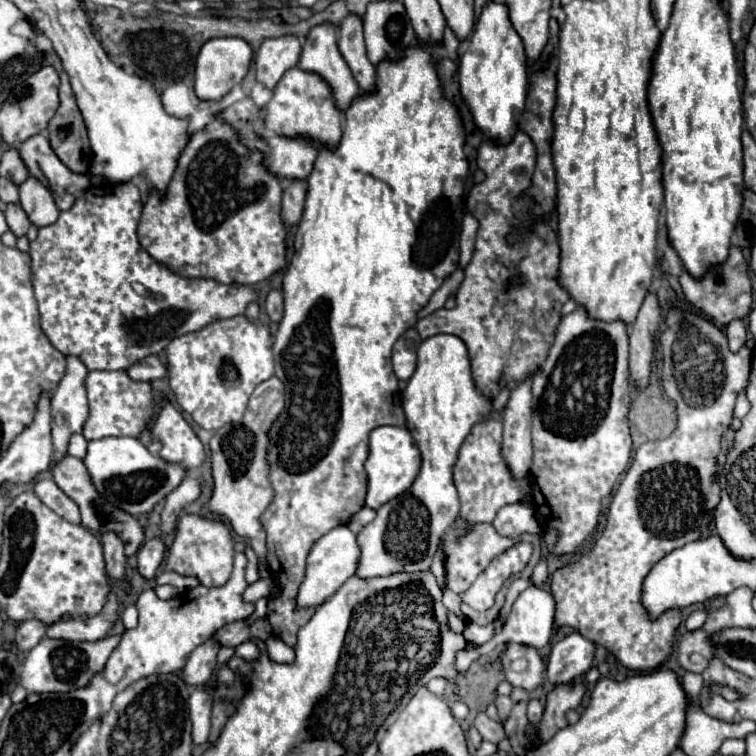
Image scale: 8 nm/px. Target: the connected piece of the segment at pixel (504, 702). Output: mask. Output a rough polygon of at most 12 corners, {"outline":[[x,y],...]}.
{"outline":[[497,695],[495,707],[501,719],[511,713],[511,697]]}

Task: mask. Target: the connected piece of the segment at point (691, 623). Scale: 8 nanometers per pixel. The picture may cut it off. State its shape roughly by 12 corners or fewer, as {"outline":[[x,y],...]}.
{"outline":[[693,611],[685,621],[687,631],[705,623],[707,611]]}

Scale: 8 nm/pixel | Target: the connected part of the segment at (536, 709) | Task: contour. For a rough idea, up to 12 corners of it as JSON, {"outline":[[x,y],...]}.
{"outline":[[537,699],[527,705],[527,717],[537,723],[543,715],[543,705]]}

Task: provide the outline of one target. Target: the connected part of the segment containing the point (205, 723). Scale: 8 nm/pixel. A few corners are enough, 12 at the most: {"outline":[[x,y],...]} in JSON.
{"outline":[[195,689],[189,697],[193,743],[211,731],[211,695]]}

